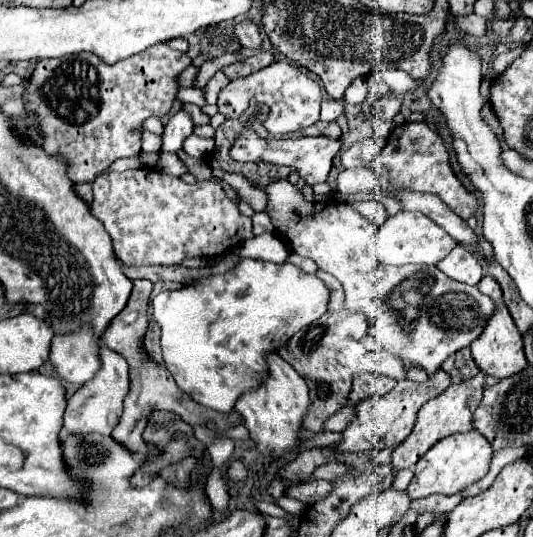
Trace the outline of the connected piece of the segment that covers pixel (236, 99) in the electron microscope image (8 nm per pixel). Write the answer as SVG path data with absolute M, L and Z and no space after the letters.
M274 61L258 73L242 79L232 79L218 95L218 109L226 119L238 119L250 107L250 103L262 103L268 107L268 115L262 125L278 137L314 125L320 119L320 101L322 89L318 81L286 61Z

